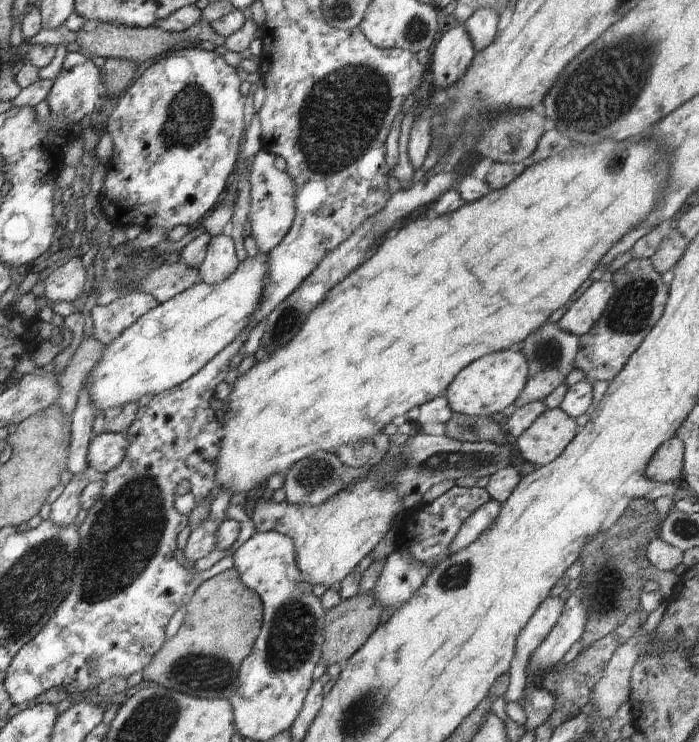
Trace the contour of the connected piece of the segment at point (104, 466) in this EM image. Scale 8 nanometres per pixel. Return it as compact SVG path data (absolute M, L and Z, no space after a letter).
M125 433L98 434L90 439L87 461L94 470L108 474L126 458L128 440Z

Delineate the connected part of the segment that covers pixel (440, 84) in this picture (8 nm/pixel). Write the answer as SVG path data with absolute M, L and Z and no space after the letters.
M463 25L450 29L438 38L430 66L434 87L449 92L466 74L476 53Z

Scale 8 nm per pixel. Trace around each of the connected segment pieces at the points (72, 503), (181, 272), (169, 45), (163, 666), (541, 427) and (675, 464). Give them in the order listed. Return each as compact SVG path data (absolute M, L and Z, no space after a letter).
M85 472L73 476L59 498L51 504L51 512L47 520L54 522L54 526L73 524L81 509L80 496L82 496L82 491L90 482Z
M165 263L154 269L144 280L138 282L136 290L150 294L160 304L182 294L196 283L202 283L200 273L181 263Z
M202 18L192 28L184 32L173 33L160 27L149 26L148 28L126 27L122 24L113 24L105 22L88 21L80 28L77 33L76 43L79 47L78 53L91 59L93 56L102 56L104 58L116 57L118 59L130 60L140 65L146 60L152 60L164 52L180 46L182 42L212 42L214 46L222 46L226 38L222 38L212 30L212 25L206 19Z
M232 568L202 582L184 610L184 620L177 633L167 639L152 662L143 668L143 680L156 682L168 690L176 690L190 697L229 700L236 690L240 665L252 652L262 628L263 602L258 594L242 582L238 571Z
M560 407L546 409L528 430L518 436L517 452L536 466L550 464L570 442L580 428Z
M676 436L664 442L646 466L646 478L654 482L680 482L683 472L683 442Z

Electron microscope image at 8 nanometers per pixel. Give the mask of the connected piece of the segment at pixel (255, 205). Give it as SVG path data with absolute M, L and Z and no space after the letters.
M261 149L255 154L254 161L245 175L251 186L251 206L247 217L250 218L252 226L252 238L256 240L259 252L266 253L282 242L284 236L288 234L296 214L294 180L286 172L280 171L274 166L275 158L274 154Z

